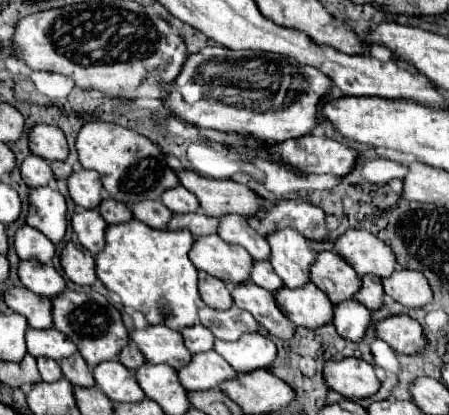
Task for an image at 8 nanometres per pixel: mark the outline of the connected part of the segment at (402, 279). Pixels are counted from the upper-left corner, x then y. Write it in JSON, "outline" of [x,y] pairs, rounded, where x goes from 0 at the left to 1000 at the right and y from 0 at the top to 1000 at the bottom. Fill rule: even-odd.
{"outline":[[[902,646],[880,651],[871,670],[853,675],[853,694],[875,723],[911,742],[942,742],[964,718],[951,670],[938,655],[920,655]]]}

